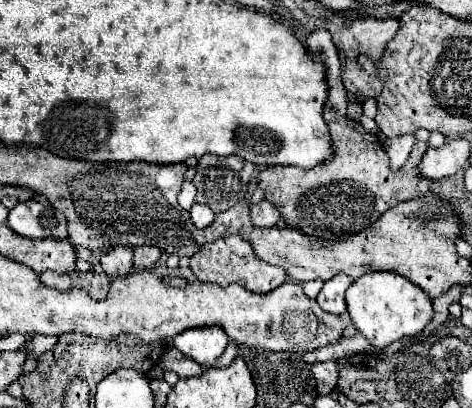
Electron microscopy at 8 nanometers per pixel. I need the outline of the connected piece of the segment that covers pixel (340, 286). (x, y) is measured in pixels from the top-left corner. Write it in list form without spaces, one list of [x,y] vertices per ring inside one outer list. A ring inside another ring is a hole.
[[[337,273],[331,281],[327,281],[321,289],[321,293],[317,295],[317,303],[321,305],[321,309],[329,311],[329,313],[345,313],[347,305],[345,305],[345,291],[351,285],[351,277],[347,277],[345,273]]]

